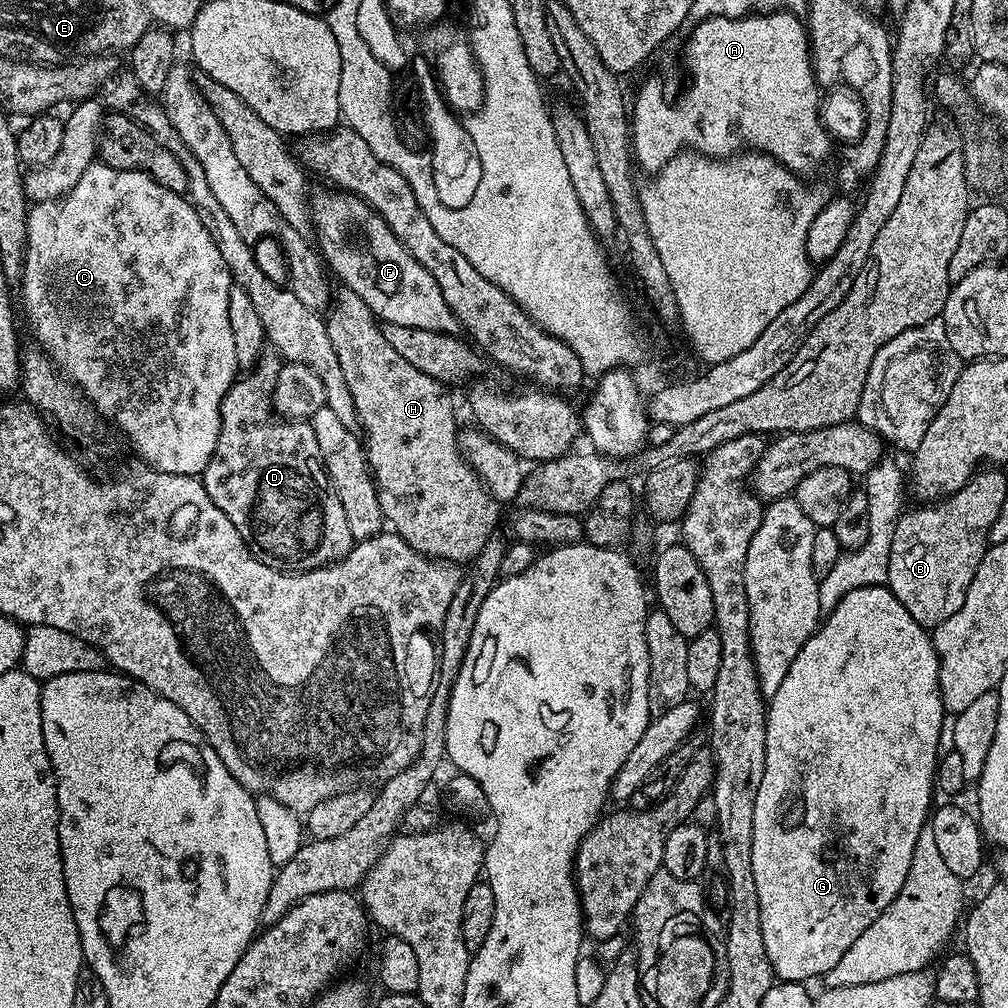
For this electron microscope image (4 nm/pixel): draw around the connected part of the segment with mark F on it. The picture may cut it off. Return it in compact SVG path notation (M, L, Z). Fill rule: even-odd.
M331 191L311 193L310 219L319 253L331 273L340 279L339 283L354 290L354 294L370 306L377 321L460 336L460 319L446 306L434 274L402 246L386 218L352 192Z

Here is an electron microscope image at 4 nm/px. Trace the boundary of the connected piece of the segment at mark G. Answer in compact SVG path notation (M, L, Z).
M866 585L864 588L850 590L832 612L823 617L822 623L816 629L814 635L808 639L806 646L798 650L798 658L790 662L790 670L786 670L786 678L782 678L782 686L767 701L768 725L766 726L766 770L762 774L762 786L758 786L758 798L754 798L754 862L752 863L752 877L754 886L758 886L758 910L762 910L762 943L766 946L766 958L770 958L770 966L773 973L784 982L809 982L815 978L824 977L834 965L842 962L842 954L854 946L854 942L894 902L894 898L902 890L902 882L906 882L906 874L910 874L910 862L914 858L914 846L918 846L918 834L929 823L930 813L933 811L932 796L934 797L934 785L936 782L936 761L938 759L938 734L942 734L942 726L946 723L944 703L940 697L940 683L938 682L938 654L932 645L931 635L920 625L910 618L910 610L898 602L898 598L887 586Z

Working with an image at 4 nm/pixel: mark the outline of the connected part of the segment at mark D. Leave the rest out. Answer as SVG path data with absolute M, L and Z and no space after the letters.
M265 351L251 371L241 375L230 390L226 390L226 398L222 398L220 407L218 442L202 479L206 494L210 494L210 502L234 522L234 530L238 530L246 546L263 564L282 572L309 572L335 564L350 554L354 541L342 502L338 502L324 472L311 423L308 420L285 420L275 415L270 407L281 363L281 357L275 351Z

